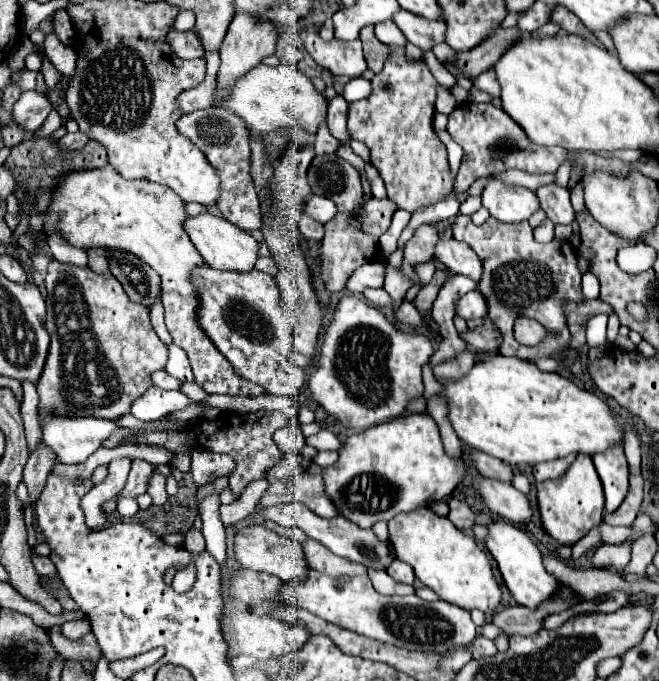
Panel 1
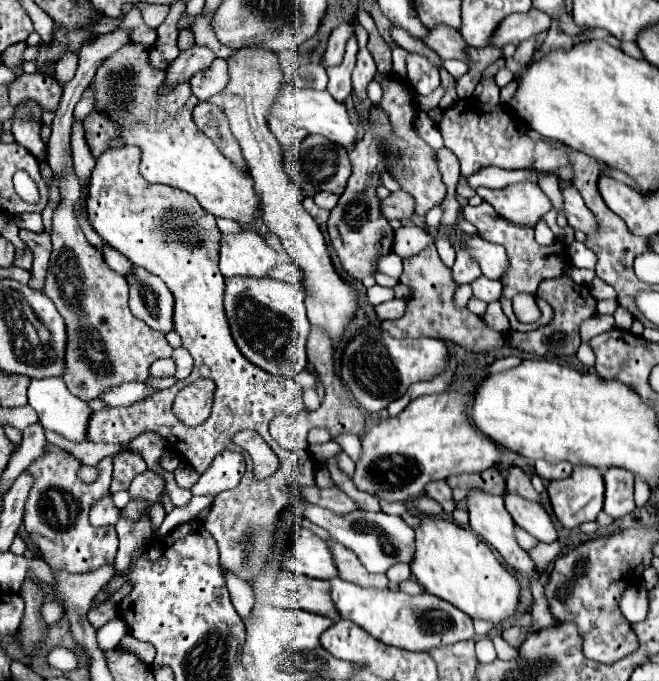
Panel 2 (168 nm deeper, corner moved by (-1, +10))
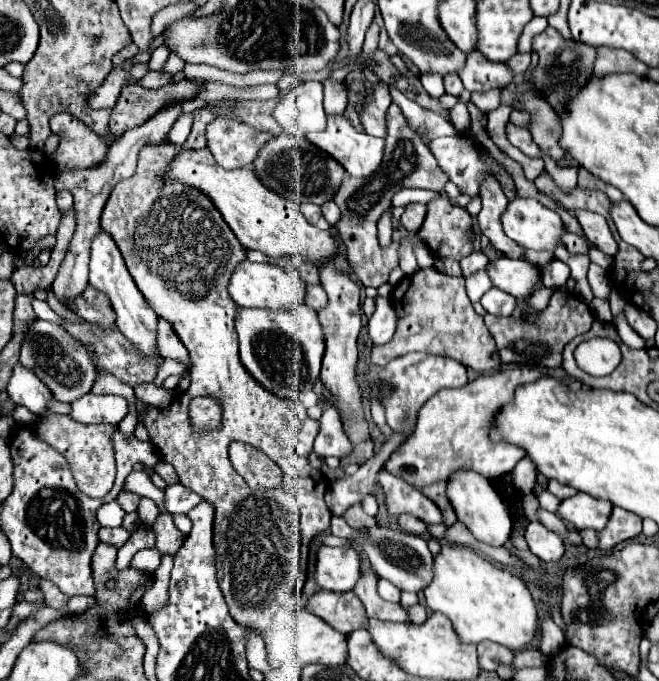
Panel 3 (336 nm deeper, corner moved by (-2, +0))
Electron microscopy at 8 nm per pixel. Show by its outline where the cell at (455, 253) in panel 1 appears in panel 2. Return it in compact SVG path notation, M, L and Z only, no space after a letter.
M480 236L468 238L466 242L462 242L462 248L470 254L472 260L478 262L478 266L486 278L498 280L502 276L504 268L508 268L506 250L498 244L484 242Z

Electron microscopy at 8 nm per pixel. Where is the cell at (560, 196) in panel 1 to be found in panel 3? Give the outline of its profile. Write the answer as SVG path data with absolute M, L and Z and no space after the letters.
M581 210L581 212L575 212L579 224L583 226L583 232L585 236L601 250L605 252L607 256L615 256L617 254L617 242L609 230L609 224L607 220L601 216L601 214L595 214L595 212L587 212L587 210Z

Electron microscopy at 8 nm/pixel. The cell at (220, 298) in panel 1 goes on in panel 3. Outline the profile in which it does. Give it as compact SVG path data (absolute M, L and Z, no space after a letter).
M303 304L293 312L261 312L239 308L235 328L239 334L239 358L245 370L271 394L297 398L299 392L311 390L319 378L325 338L317 312Z

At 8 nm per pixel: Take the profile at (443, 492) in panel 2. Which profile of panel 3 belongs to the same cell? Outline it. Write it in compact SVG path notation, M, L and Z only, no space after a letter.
M377 474L377 480L379 480L379 486L383 486L385 508L387 508L387 514L389 514L391 518L397 518L397 516L401 516L401 514L411 514L411 516L423 520L425 524L441 524L441 522L443 522L441 510L439 510L427 496L423 496L417 488L411 488L405 480L395 478L393 474L391 474L391 478L389 478L389 476L387 476L387 478L379 478L379 474Z

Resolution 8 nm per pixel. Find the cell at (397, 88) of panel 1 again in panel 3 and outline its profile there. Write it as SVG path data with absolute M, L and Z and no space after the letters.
M441 196L427 204L427 218L417 234L435 258L459 262L473 252L473 240L469 236L471 224L473 220L465 208L459 208L447 196Z

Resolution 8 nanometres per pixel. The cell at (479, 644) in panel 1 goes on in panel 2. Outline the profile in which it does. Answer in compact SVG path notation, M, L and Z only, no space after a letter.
M498 632L496 634L492 634L490 636L490 640L494 642L494 648L496 648L496 652L498 652L498 658L500 660L508 660L508 658L516 658L516 648L514 646L510 646Z

